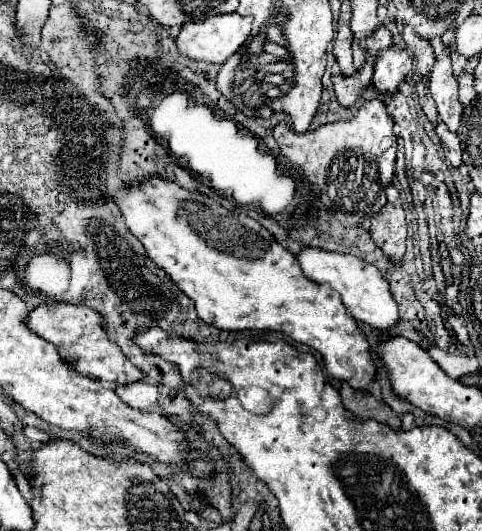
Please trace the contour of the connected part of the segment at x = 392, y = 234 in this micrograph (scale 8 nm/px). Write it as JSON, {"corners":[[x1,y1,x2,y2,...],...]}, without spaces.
{"corners":[[389,185,387,191,387,205,383,207,383,213,375,219,371,219,371,237,381,247,381,251,393,261,401,261,405,255,405,239,407,239,407,223,405,223,405,211,399,199,399,191]]}

